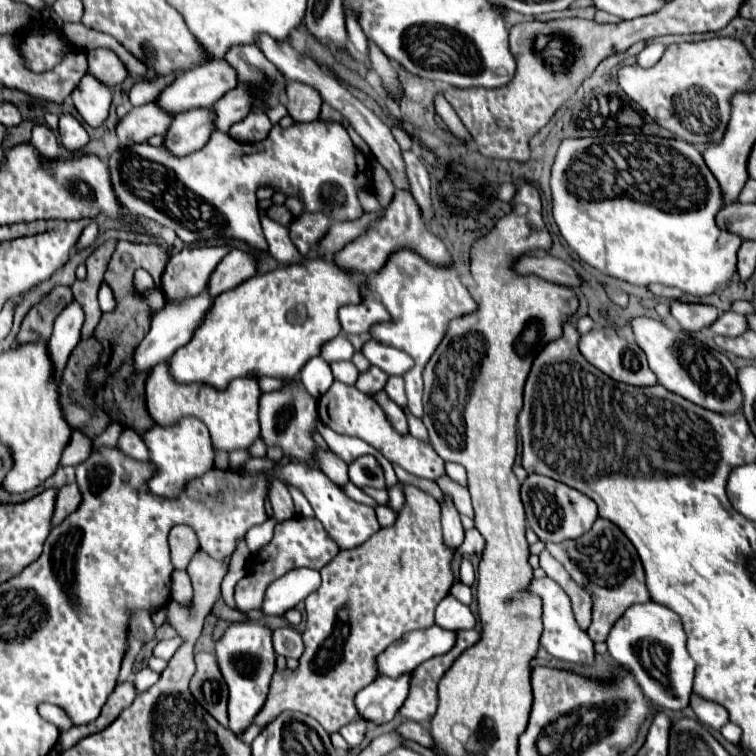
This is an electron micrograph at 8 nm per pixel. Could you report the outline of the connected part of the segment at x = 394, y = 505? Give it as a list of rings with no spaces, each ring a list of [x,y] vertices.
[[[396,484],[394,488],[390,488],[388,506],[390,506],[394,512],[398,512],[398,510],[402,508],[402,504],[404,504],[404,496],[402,496],[402,492],[400,492],[400,484]]]

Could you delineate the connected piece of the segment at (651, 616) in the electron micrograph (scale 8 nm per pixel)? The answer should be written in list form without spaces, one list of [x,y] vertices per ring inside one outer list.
[[[654,600],[632,604],[614,622],[606,644],[618,664],[632,668],[638,684],[644,688],[644,694],[656,706],[668,710],[684,710],[689,706],[694,684],[694,660],[686,650],[686,632],[676,612]]]

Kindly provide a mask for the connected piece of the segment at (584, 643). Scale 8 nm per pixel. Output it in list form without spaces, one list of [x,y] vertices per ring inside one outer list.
[[[544,576],[540,580],[532,580],[528,590],[534,596],[542,598],[544,610],[542,610],[542,622],[544,622],[544,632],[540,638],[540,646],[544,646],[548,650],[548,654],[568,660],[568,662],[578,662],[578,664],[592,664],[594,660],[594,644],[588,638],[588,634],[584,630],[578,628],[576,620],[574,620],[574,612],[572,612],[572,602],[568,598],[568,594],[560,588],[560,584],[556,584],[552,578]]]

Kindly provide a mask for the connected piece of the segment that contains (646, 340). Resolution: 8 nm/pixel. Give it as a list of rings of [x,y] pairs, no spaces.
[[[646,316],[632,318],[630,326],[634,330],[636,344],[648,356],[648,364],[664,388],[714,412],[728,414],[740,410],[742,392],[736,382],[736,370],[726,358],[726,354],[722,354],[718,348],[710,348],[702,340],[694,338],[694,334],[690,332],[684,330],[674,332],[654,318]]]

